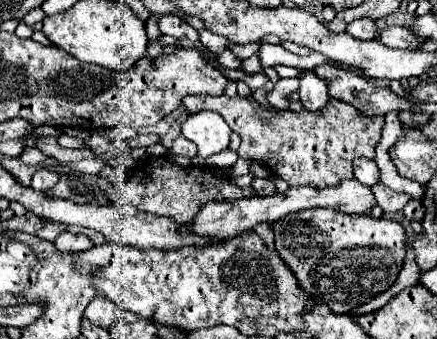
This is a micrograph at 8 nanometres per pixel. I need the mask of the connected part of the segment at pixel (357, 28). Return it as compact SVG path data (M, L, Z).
M362 18L362 20L354 20L348 28L346 28L348 34L352 34L354 38L364 38L364 40L372 40L376 38L376 22L374 20L368 20L368 18Z

